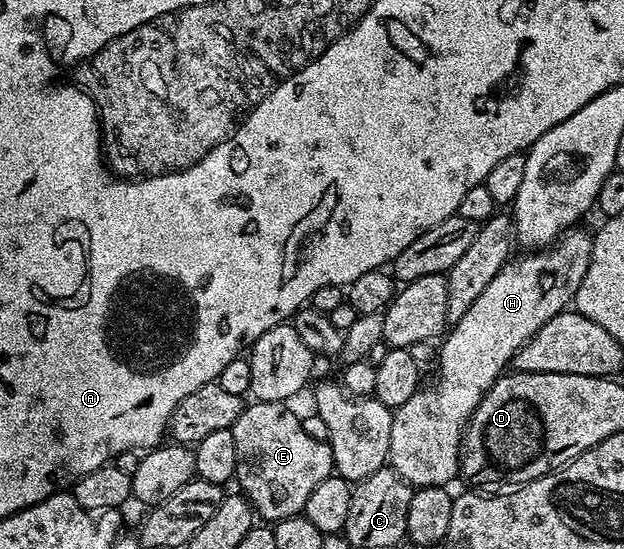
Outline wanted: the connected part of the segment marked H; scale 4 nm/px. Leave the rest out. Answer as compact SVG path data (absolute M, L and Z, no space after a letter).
M575 226L562 233L553 244L537 250L527 251L526 256L511 259L502 268L500 274L496 274L496 278L492 278L492 282L488 282L488 286L484 286L484 291L480 293L480 298L476 298L476 302L472 302L472 306L468 306L464 318L460 318L460 322L456 322L445 333L444 339L441 341L442 349L438 352L438 377L435 378L434 384L427 383L425 386L419 387L416 394L412 394L412 398L408 398L408 402L404 402L404 406L393 409L394 417L392 418L392 442L388 442L388 450L390 451L389 467L393 468L395 474L404 479L414 488L427 488L428 486L436 486L441 488L449 485L453 476L457 477L460 472L460 457L462 455L462 441L466 425L470 423L470 415L476 410L476 406L484 398L484 394L498 380L499 376L507 371L508 365L513 361L516 353L525 346L526 341L530 337L536 335L540 330L540 326L544 326L544 322L548 322L552 318L556 318L556 314L567 311L571 307L576 290L580 290L580 282L584 282L584 274L588 270L588 262L592 258L592 246L594 245L593 235L588 231L585 232L582 226Z

